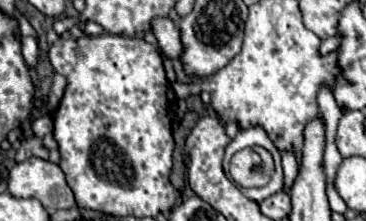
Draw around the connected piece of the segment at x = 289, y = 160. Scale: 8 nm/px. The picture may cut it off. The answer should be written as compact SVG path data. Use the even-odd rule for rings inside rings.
M283 151L281 157L283 157L283 171L285 171L285 179L283 179L283 183L285 183L285 193L289 193L289 191L291 191L291 185L295 183L295 177L297 177L297 169L299 169L299 167L297 167L297 161L295 161L293 153Z

